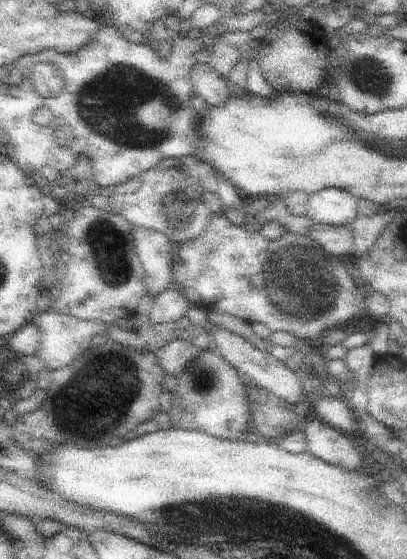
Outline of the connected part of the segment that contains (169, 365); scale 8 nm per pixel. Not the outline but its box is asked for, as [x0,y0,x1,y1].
[157,336,201,378]

